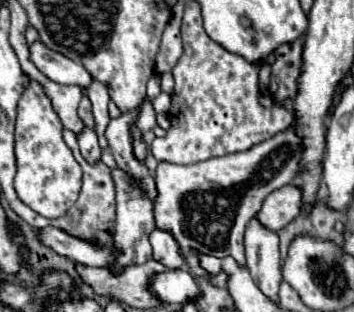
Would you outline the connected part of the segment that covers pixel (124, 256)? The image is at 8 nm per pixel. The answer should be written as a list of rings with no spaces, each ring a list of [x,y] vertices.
[[[114,170],[112,172],[114,184],[116,184],[116,202],[118,202],[118,212],[116,212],[116,230],[114,230],[114,246],[120,250],[116,266],[130,266],[130,264],[144,264],[152,258],[152,248],[148,242],[148,234],[154,230],[154,216],[152,216],[152,204],[146,200],[138,188],[134,188],[134,182],[122,172]]]

